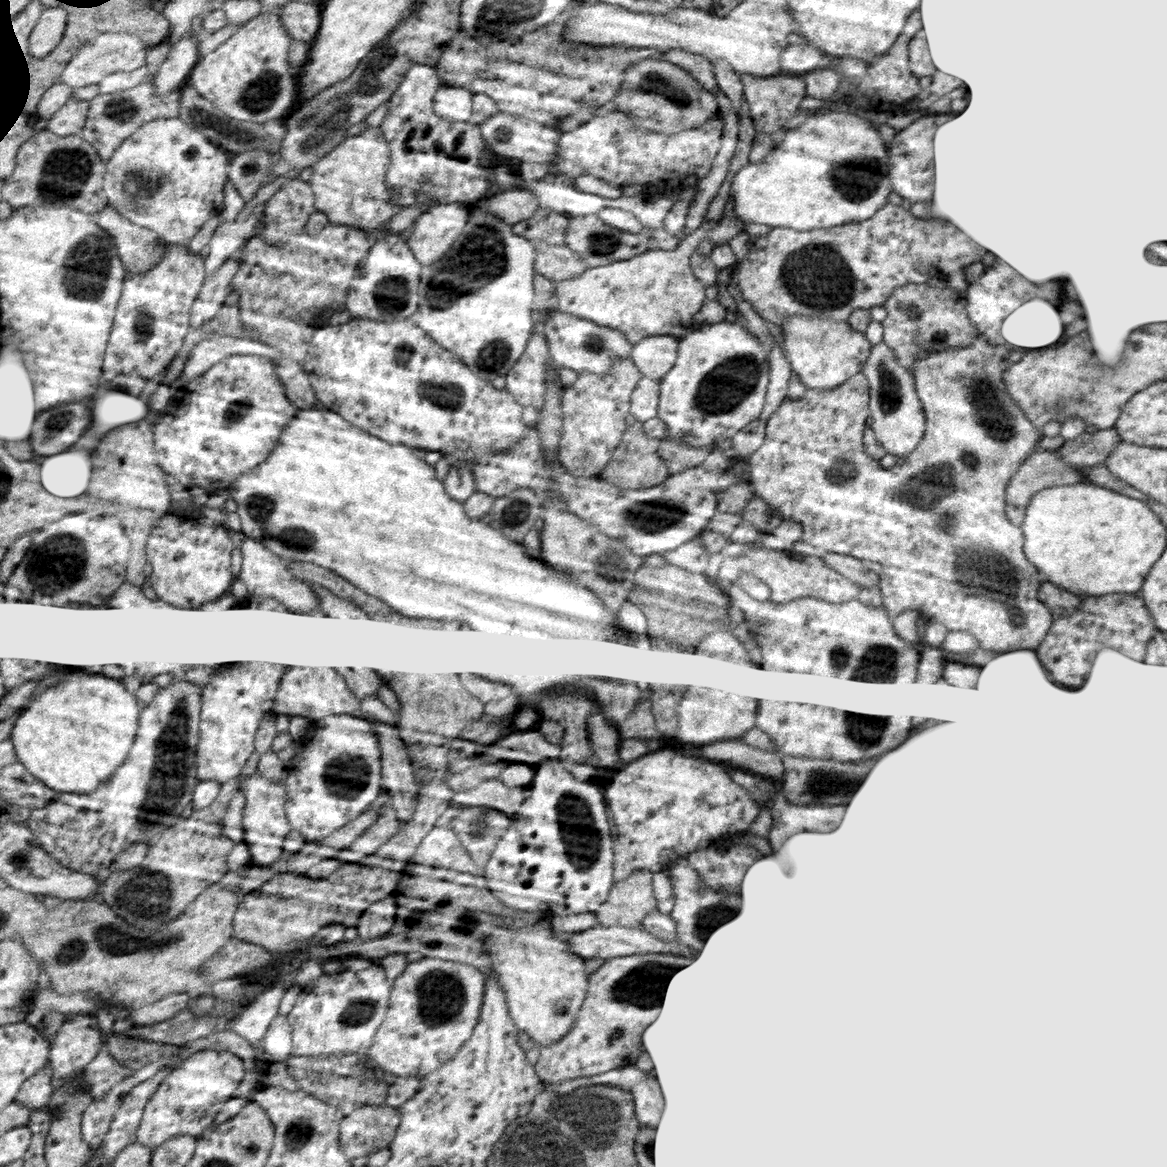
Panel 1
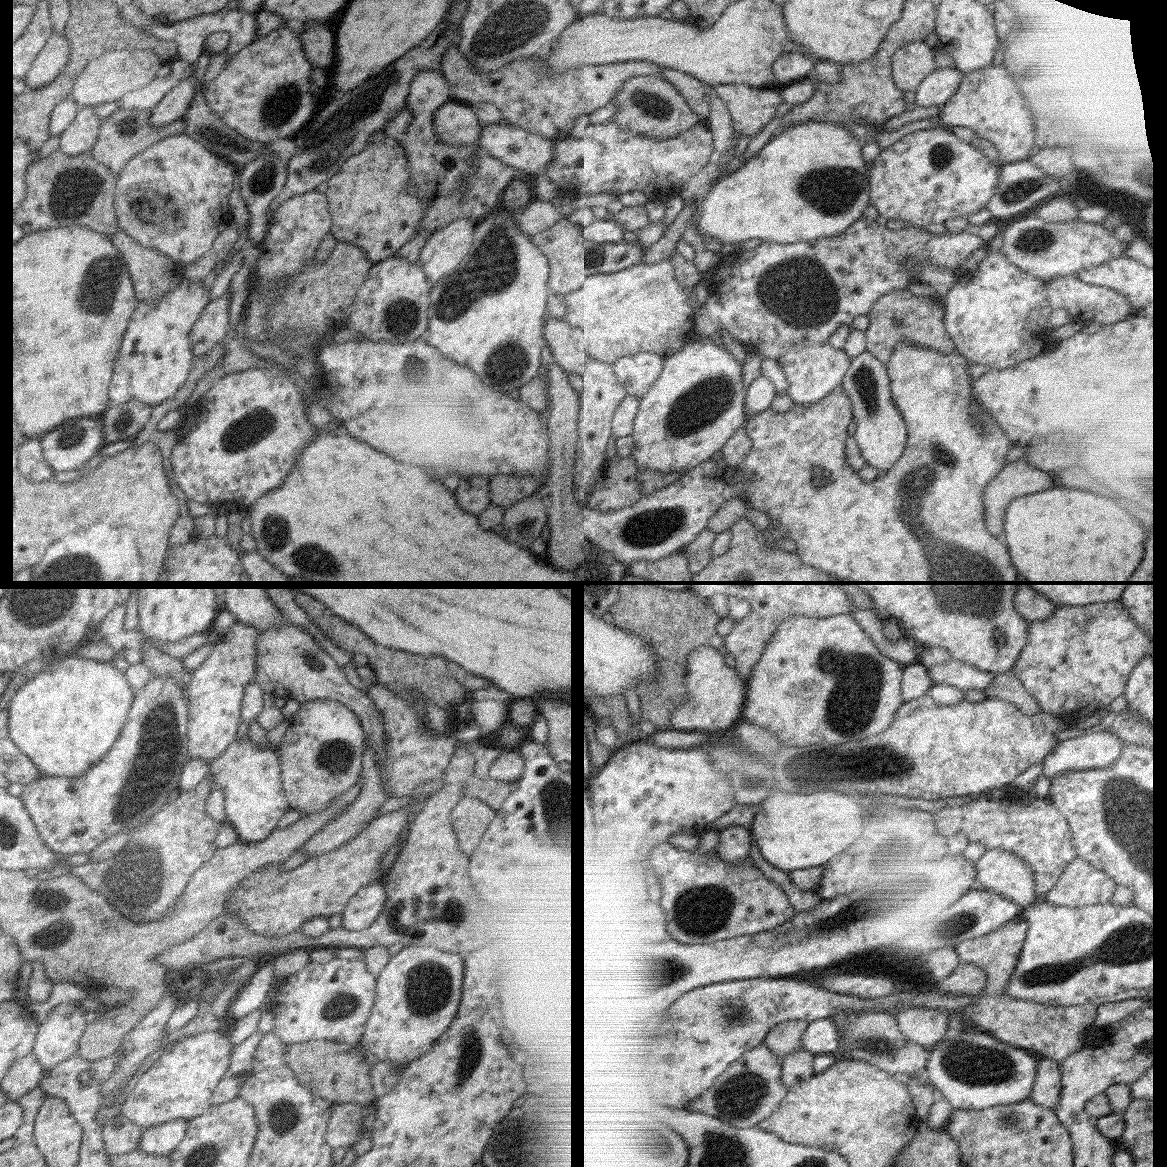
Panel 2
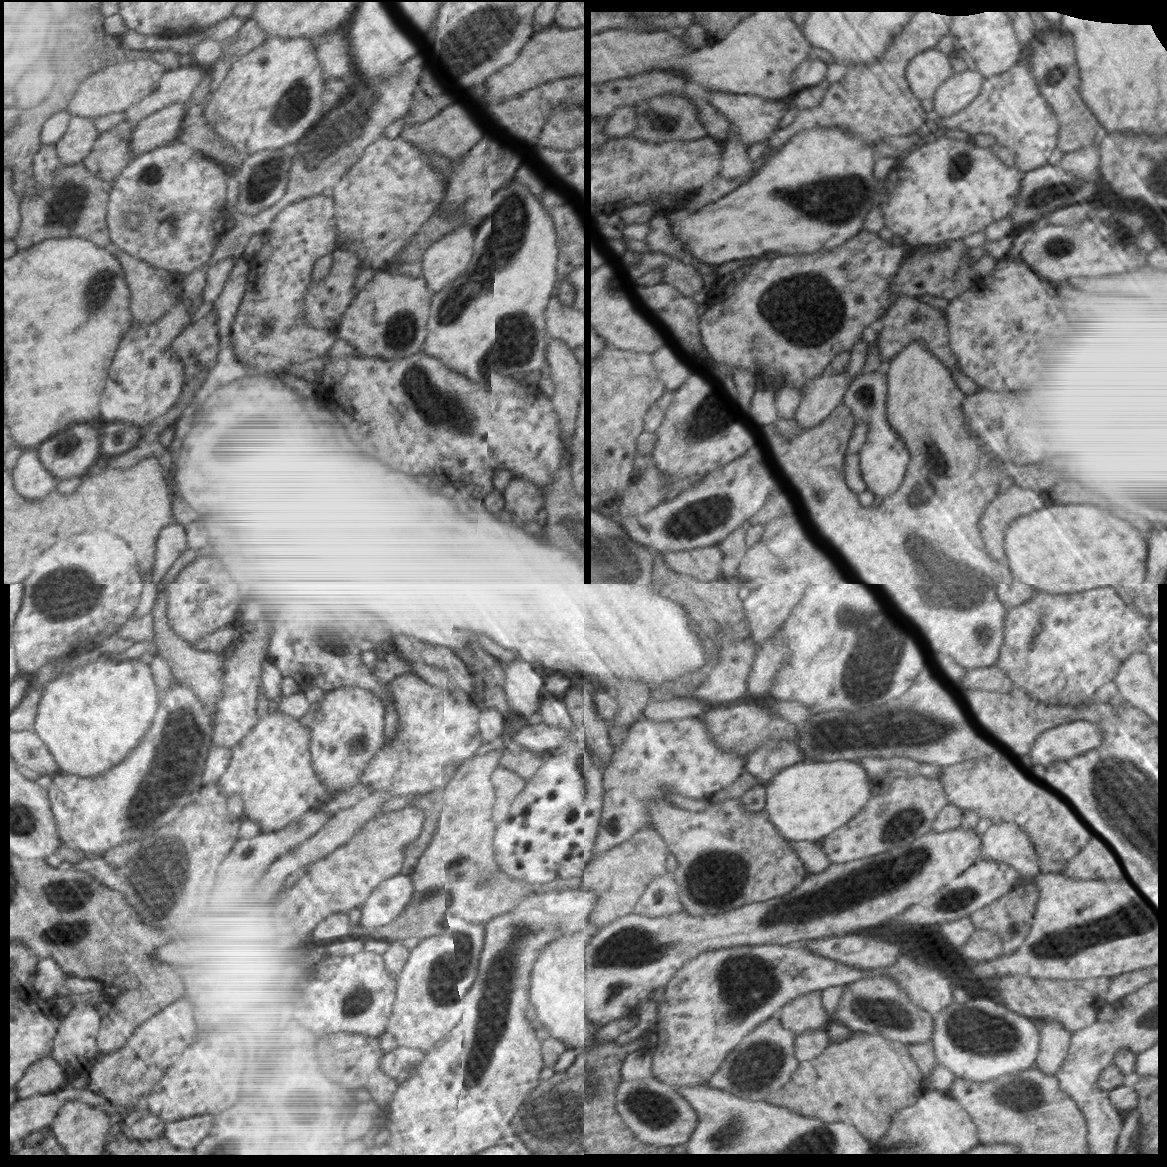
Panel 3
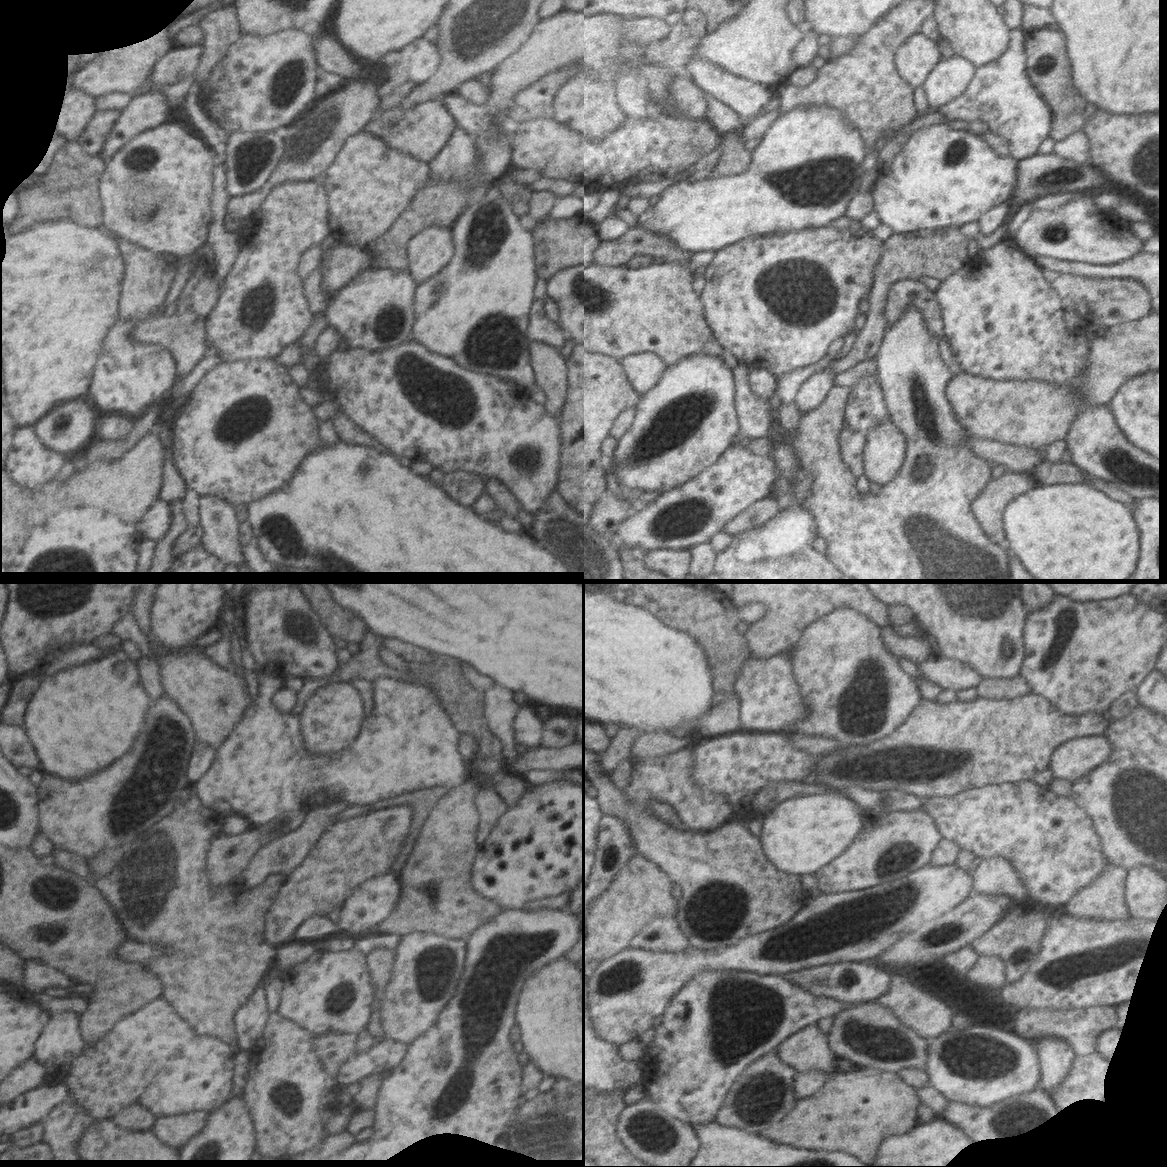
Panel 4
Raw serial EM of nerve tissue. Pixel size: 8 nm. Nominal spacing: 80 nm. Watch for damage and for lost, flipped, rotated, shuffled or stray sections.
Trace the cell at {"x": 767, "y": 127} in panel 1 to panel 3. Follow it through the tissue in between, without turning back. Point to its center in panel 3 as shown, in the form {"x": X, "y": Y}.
{"x": 757, "y": 119}

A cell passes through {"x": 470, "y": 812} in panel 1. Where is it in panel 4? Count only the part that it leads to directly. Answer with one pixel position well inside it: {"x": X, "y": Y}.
{"x": 492, "y": 807}

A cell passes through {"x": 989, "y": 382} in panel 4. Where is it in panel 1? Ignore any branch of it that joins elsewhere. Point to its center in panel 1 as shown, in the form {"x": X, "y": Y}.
{"x": 1092, "y": 376}

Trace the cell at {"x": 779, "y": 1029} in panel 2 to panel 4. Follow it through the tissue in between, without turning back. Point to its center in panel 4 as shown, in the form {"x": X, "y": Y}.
{"x": 809, "y": 1050}

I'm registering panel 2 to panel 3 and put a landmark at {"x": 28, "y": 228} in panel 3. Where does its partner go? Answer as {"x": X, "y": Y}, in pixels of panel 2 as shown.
{"x": 33, "y": 216}

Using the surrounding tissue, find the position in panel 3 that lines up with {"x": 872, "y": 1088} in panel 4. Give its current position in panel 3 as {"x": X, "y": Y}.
{"x": 870, "y": 1059}

